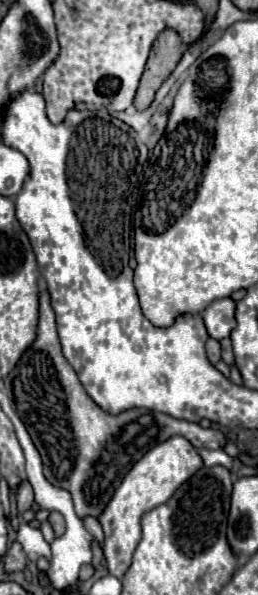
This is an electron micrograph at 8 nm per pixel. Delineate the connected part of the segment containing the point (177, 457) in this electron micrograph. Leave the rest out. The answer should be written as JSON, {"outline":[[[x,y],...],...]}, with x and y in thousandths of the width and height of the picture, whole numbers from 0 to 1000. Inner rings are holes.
{"outline":[[[663,734],[663,738],[601,748],[601,755],[570,758],[508,785],[508,792],[484,798],[484,805],[469,808],[469,815],[438,829],[430,842],[415,845],[399,862],[384,866],[384,879],[407,896],[399,929],[407,929],[407,946],[415,946],[422,966],[469,973],[484,966],[484,960],[500,956],[508,936],[516,936],[523,919],[547,906],[539,876],[547,876],[554,862],[570,862],[578,855],[647,842],[686,825],[686,818],[709,808],[725,808],[725,802],[740,802],[779,782],[787,782],[787,775],[779,775],[764,755],[717,734]]]}

